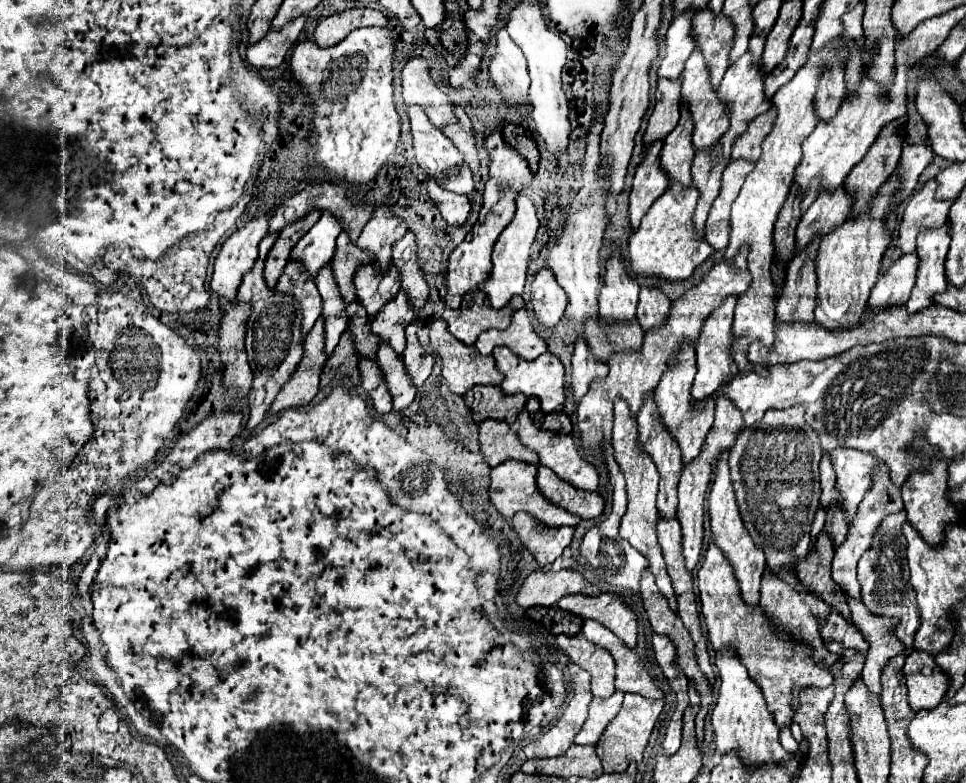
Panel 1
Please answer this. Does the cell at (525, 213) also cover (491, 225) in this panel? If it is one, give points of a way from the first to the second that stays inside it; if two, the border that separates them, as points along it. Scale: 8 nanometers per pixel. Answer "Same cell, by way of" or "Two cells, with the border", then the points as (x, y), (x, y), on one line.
Two cells, with the border (493, 265), (491, 256), (494, 245), (500, 233), (502, 233), (506, 225), (514, 217), (515, 196), (518, 191), (522, 190)

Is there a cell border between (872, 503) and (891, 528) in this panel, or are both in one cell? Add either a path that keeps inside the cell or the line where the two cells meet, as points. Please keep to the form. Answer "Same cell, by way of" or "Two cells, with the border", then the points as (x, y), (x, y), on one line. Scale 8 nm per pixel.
Two cells, with the border (862, 600), (861, 587), (857, 578), (858, 561), (872, 546), (873, 536), (876, 536), (881, 520), (904, 510)

